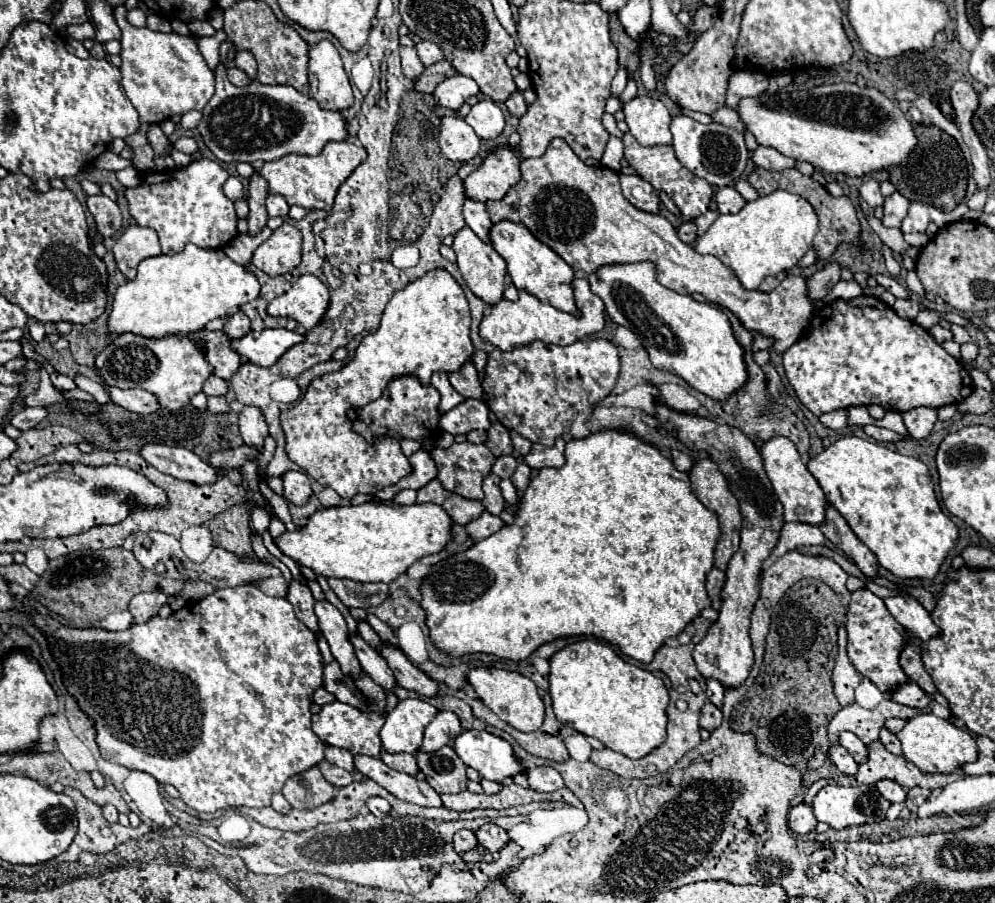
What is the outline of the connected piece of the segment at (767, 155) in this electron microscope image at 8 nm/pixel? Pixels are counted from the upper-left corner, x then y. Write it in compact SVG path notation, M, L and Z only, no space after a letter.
M759 146L753 152L751 158L753 158L755 166L761 166L761 168L773 170L773 172L781 172L781 170L787 170L787 168L793 168L795 166L795 160L793 158L787 158L781 152L777 152L773 148L767 148L767 146Z

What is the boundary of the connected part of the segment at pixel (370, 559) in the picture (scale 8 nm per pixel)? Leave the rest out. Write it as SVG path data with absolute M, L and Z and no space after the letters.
M367 502L359 506L333 506L317 510L307 526L299 528L297 532L285 532L275 540L279 550L291 556L295 562L311 568L315 574L335 576L335 578L349 578L355 582L393 582L397 576L405 574L405 570L431 554L441 552L453 540L453 520L445 510L437 504L411 504L399 506L395 502Z

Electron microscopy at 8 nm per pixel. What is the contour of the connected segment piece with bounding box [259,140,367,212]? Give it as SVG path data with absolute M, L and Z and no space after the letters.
M347 140L343 142L329 142L325 150L317 156L301 156L301 154L287 154L279 160L265 162L259 168L259 174L267 180L271 194L281 194L293 206L303 206L307 210L325 210L331 212L333 200L337 196L339 186L353 174L353 170L367 158L363 146L355 146Z

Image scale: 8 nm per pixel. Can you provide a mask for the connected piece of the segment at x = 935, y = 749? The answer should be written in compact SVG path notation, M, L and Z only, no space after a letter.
M921 712L915 718L907 720L905 728L901 732L897 732L897 738L901 740L903 746L903 756L913 762L919 770L925 772L953 772L957 768L961 768L961 764L965 762L973 762L973 758L977 758L977 744L975 738L955 726L953 722L945 720L945 718L937 718L931 712Z

